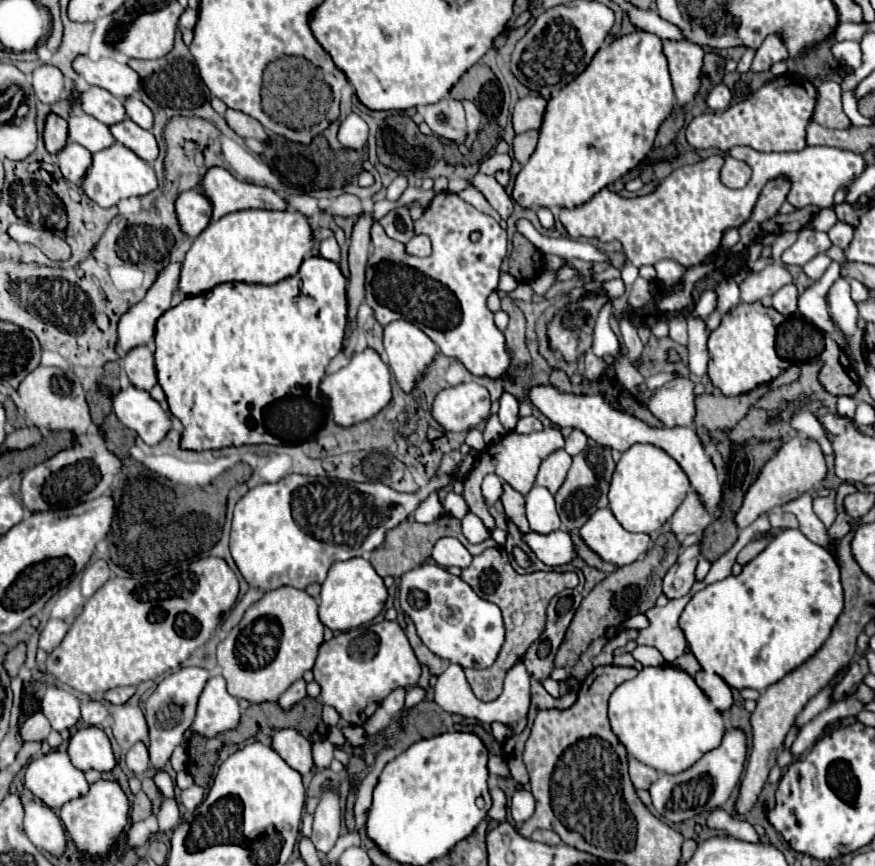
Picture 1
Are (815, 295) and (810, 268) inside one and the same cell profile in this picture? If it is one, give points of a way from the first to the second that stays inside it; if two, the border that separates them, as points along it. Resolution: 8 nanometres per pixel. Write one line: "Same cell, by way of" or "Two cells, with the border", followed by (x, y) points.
Two cells, with the border (815, 282), (817, 282), (825, 274), (825, 271), (829, 268), (829, 265), (832, 263), (832, 261)

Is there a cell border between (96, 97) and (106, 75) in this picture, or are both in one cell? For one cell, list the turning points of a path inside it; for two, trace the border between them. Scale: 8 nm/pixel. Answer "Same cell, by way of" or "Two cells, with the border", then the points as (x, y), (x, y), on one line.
Two cells, with the border (89, 86), (97, 86), (102, 87), (103, 89), (107, 89), (109, 93), (112, 93), (115, 97), (117, 97), (117, 99), (123, 100), (124, 102)

